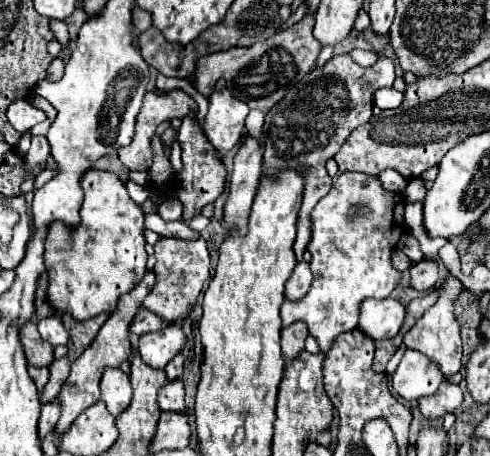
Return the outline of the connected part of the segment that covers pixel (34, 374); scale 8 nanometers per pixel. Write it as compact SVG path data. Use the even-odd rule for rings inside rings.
M29 367L29 375L37 385L37 391L43 391L45 383L49 381L49 369L47 367Z

